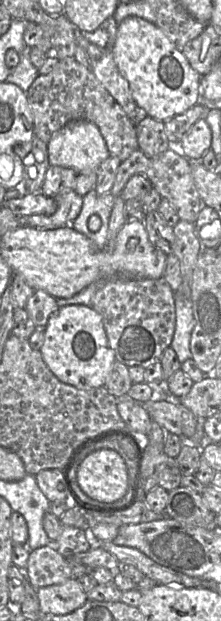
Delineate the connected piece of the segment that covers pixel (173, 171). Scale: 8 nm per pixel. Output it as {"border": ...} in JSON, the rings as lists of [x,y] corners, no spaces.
{"border":[[[137,149],[120,163],[110,193],[114,197],[119,196],[127,181],[136,174],[145,176],[151,182],[161,198],[166,199],[175,209],[180,220],[191,223],[196,221],[204,204],[195,187],[188,158],[171,150],[166,150],[156,157],[147,157]]]}

